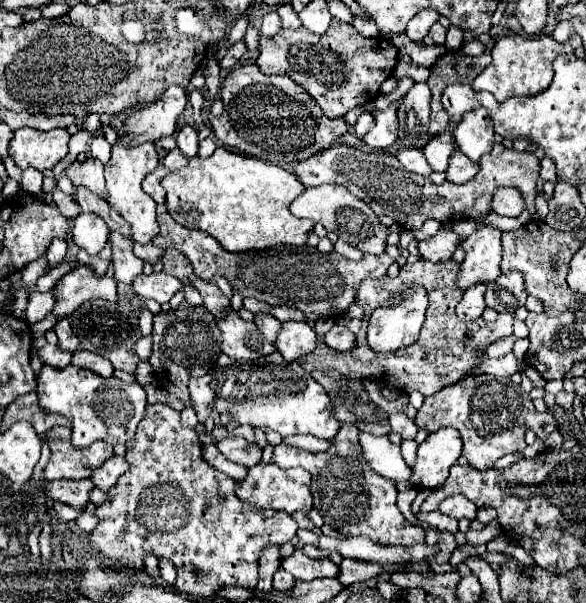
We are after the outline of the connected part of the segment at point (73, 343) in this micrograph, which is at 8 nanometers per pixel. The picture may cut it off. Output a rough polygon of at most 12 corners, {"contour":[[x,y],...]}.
{"contour":[[56,322],[58,346],[66,352],[76,352],[80,340],[74,336],[70,322]]}

